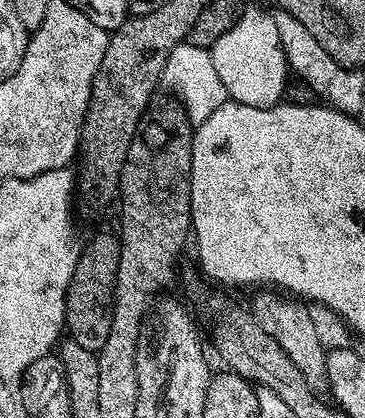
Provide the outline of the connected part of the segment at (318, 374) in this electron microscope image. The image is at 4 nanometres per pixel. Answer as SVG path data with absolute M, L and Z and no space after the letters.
M275 290L256 292L259 293L256 294L255 301L249 304L249 308L260 326L279 343L281 350L285 350L285 354L289 354L293 366L297 366L297 370L301 370L301 374L305 374L311 388L326 389L328 387L327 352L325 347L323 348L322 342L319 341L319 328L315 325L310 310L307 309L310 307L298 299L288 298Z

